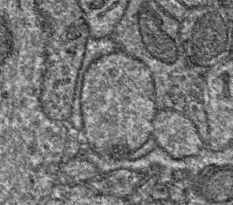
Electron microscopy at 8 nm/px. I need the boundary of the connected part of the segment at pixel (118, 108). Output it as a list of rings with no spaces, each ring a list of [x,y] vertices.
[[[116,50],[94,60],[83,76],[81,88],[82,132],[89,146],[103,157],[128,158],[128,154],[140,148],[153,131],[153,119],[157,113],[154,83],[149,69],[138,59],[122,50]]]

